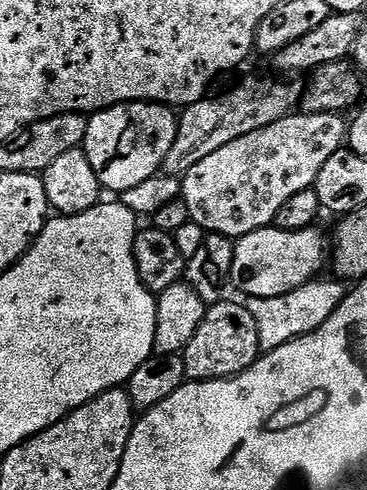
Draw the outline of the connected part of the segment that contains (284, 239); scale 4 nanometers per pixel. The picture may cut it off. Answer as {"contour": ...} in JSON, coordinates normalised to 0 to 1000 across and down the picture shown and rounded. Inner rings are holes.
{"contour":[[[747,461],[714,465],[689,478],[668,478],[649,484],[635,518],[635,551],[629,553],[629,578],[638,594],[665,596],[665,606],[681,608],[755,608],[771,600],[787,600],[820,584],[847,578],[872,561],[869,555],[896,531],[896,490],[866,473],[866,463],[850,461],[831,469],[798,469],[779,473]]]}

